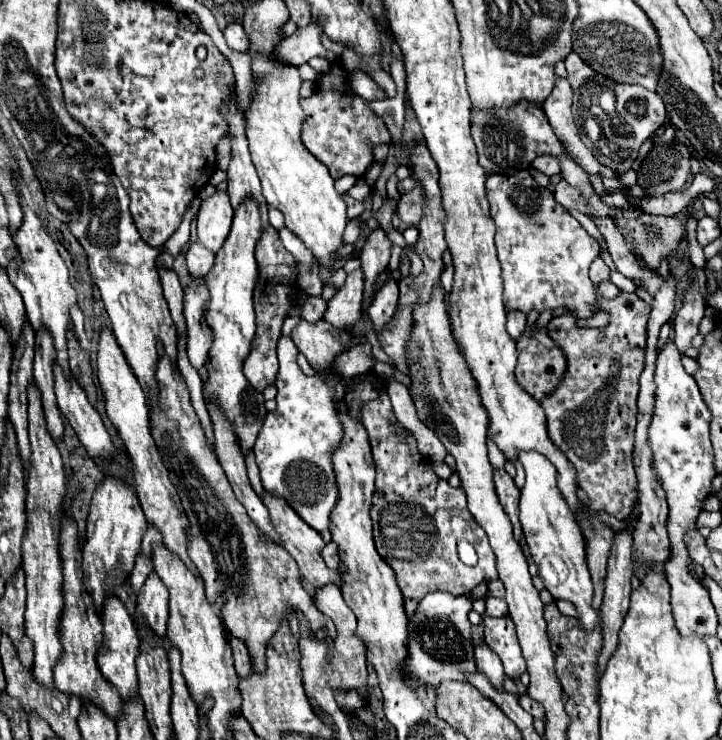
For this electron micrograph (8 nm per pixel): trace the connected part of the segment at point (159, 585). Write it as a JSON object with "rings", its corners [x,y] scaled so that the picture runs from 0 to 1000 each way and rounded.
{"rings":[[[209,774],[204,785],[198,788],[193,804],[190,804],[190,826],[198,834],[198,845],[206,847],[215,858],[226,861],[231,853],[231,793],[220,782],[217,774]]]}

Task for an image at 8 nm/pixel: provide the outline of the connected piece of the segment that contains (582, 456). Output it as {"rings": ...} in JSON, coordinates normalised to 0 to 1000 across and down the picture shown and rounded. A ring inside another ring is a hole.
{"rings":[[[827,396],[827,412],[821,415],[824,423],[838,420],[843,423],[843,436],[832,445],[821,442],[799,442],[794,428],[769,428],[760,436],[763,458],[780,472],[785,482],[785,504],[774,520],[774,526],[749,542],[749,550],[758,558],[758,580],[763,596],[785,615],[785,620],[796,628],[802,658],[813,666],[816,680],[810,688],[821,701],[821,715],[816,709],[807,712],[813,723],[813,766],[819,772],[823,791],[820,820],[830,826],[835,811],[835,785],[839,780],[841,753],[846,742],[846,731],[852,718],[838,712],[824,701],[830,688],[852,696],[855,701],[868,701],[877,688],[877,677],[882,674],[882,642],[877,628],[877,585],[880,585],[880,561],[882,561],[882,539],[885,532],[885,504],[891,501],[891,466],[893,466],[893,445],[899,434],[899,412],[891,409],[882,399],[857,396],[852,404],[838,404]]]}

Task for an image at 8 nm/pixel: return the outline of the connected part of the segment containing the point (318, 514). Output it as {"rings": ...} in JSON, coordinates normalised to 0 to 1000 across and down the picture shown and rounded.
{"rings":[[[386,461],[386,504],[384,504],[384,553],[373,558],[364,569],[359,591],[353,596],[353,618],[361,636],[361,653],[370,664],[378,664],[398,674],[398,680],[414,693],[414,699],[434,715],[447,718],[456,712],[456,693],[467,677],[467,658],[461,642],[461,607],[467,607],[475,591],[467,566],[467,553],[461,547],[458,523],[439,507],[420,507],[411,493],[400,485],[389,488],[389,469],[400,469]]]}

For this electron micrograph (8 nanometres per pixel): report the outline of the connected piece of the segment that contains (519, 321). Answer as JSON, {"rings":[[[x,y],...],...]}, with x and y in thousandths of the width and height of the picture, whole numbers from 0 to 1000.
{"rings":[[[705,420],[702,423],[702,447],[711,458],[719,458],[719,453],[724,450],[727,431],[730,431],[730,426],[724,420]]]}

